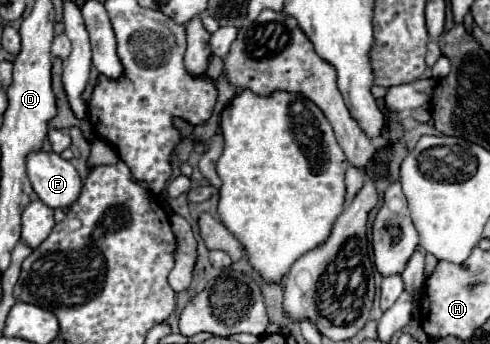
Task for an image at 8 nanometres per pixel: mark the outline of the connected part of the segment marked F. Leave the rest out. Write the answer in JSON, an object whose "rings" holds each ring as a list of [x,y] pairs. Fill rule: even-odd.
{"rings":[[[55,152],[29,154],[27,176],[39,200],[49,208],[69,208],[83,188],[75,166]]]}

